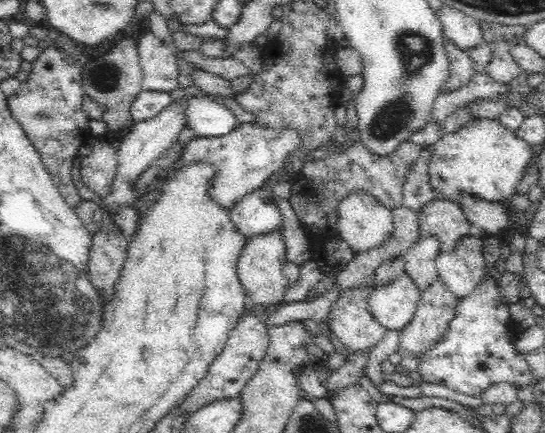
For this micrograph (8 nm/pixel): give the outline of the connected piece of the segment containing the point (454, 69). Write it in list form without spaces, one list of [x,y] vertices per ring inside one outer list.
[[[445,39],[445,51],[449,57],[449,75],[447,82],[441,86],[442,92],[455,92],[461,86],[467,86],[469,80],[475,76],[478,70],[474,60],[469,54],[457,48],[451,41]]]

